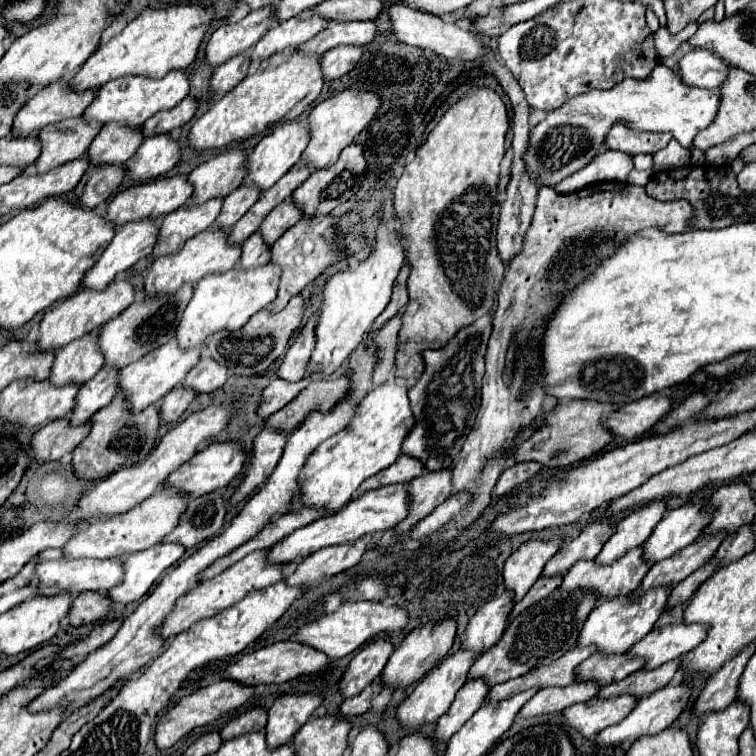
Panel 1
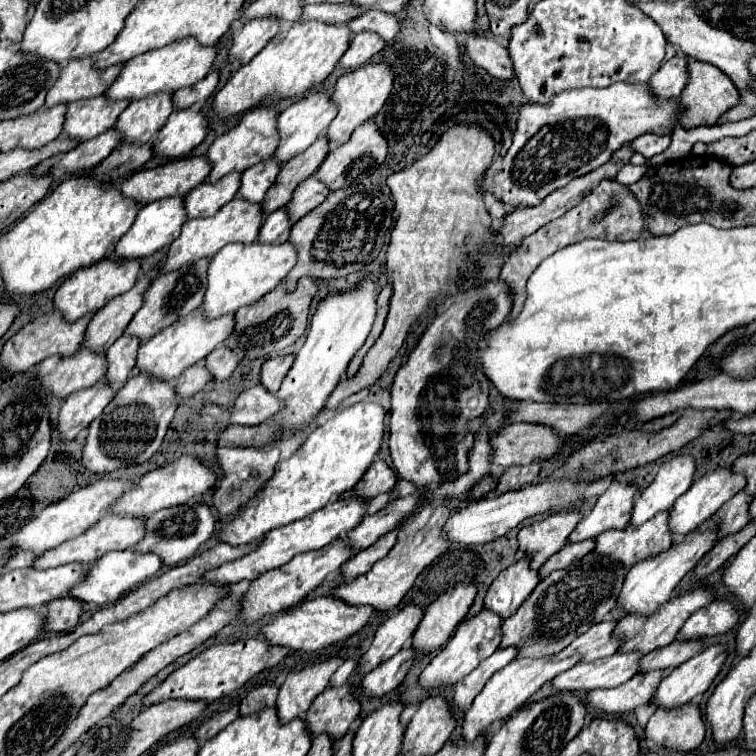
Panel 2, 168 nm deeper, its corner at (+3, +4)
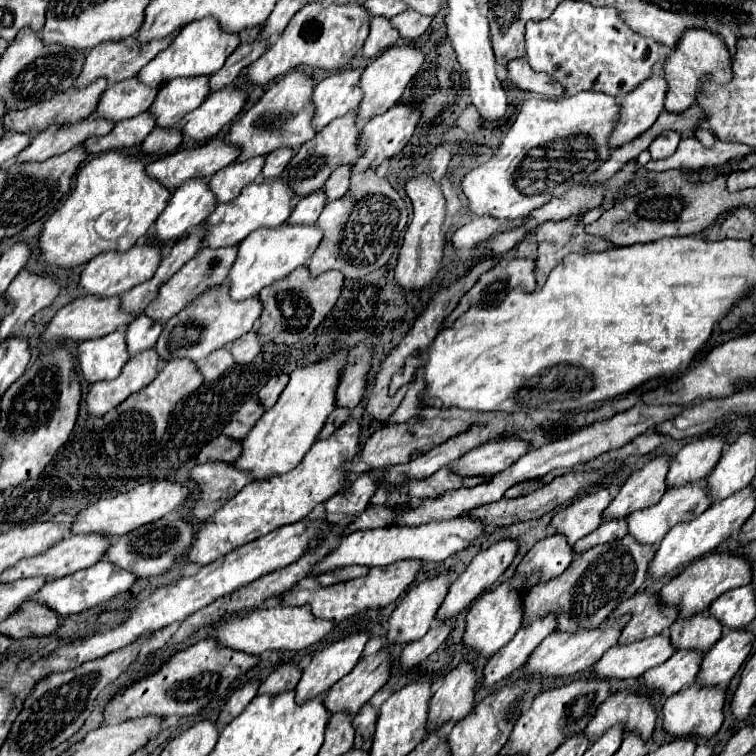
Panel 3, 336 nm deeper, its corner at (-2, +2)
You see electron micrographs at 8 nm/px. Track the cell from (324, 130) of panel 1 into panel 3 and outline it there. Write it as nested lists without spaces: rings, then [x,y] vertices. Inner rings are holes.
[[[390,47],[388,51],[382,51],[364,69],[364,73],[360,77],[360,87],[364,91],[364,99],[362,99],[360,107],[358,107],[358,125],[362,127],[374,115],[386,113],[390,107],[394,107],[398,103],[398,99],[402,97],[402,93],[404,93],[406,85],[410,83],[410,79],[422,67],[422,63],[424,63],[424,53],[420,49],[414,49],[414,47]]]

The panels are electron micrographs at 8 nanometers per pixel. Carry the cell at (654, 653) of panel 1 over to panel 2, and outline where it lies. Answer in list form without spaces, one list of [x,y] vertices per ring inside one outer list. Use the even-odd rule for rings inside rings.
[[[715,601],[707,607],[695,611],[679,629],[677,641],[693,641],[693,639],[705,639],[713,635],[727,633],[737,623],[739,615],[731,601]]]

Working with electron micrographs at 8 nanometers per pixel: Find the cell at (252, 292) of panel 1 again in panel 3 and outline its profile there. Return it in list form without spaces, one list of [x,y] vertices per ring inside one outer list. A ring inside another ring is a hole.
[[[284,223],[280,227],[264,227],[260,231],[252,231],[244,243],[240,243],[238,259],[230,269],[230,295],[234,301],[242,301],[258,295],[266,285],[286,277],[300,265],[306,265],[322,241],[322,231],[316,225],[290,225]]]

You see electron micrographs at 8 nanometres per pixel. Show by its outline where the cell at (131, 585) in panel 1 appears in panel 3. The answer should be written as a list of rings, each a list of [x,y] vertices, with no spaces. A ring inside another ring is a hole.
[[[98,561],[96,565],[92,565],[88,569],[76,571],[72,575],[68,575],[68,577],[62,577],[62,579],[48,581],[30,601],[46,605],[48,609],[56,611],[58,615],[72,615],[72,613],[80,613],[84,609],[90,609],[90,607],[94,607],[98,603],[104,603],[104,601],[116,597],[118,593],[128,591],[134,581],[136,581],[136,577],[132,573],[116,567],[114,563]]]

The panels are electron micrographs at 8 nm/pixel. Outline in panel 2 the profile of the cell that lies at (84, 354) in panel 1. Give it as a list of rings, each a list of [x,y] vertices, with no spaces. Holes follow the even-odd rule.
[[[155,267],[149,275],[145,275],[145,279],[139,281],[131,291],[111,299],[103,309],[99,309],[91,317],[91,321],[85,329],[85,339],[83,339],[81,347],[101,353],[109,345],[113,345],[113,341],[121,337],[125,325],[131,321],[133,313],[139,311],[139,305],[143,303],[143,291],[147,289],[147,285],[151,283],[151,279],[157,271],[159,271],[159,267]]]

